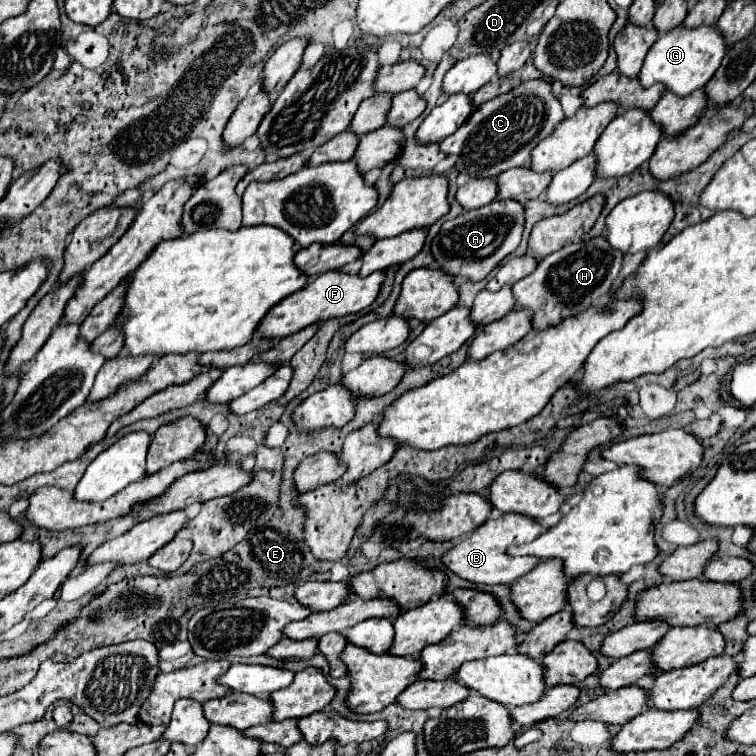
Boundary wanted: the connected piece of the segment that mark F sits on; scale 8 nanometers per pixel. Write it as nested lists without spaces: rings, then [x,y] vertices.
[[[328,270],[308,282],[308,286],[302,288],[302,292],[296,292],[282,300],[282,304],[276,304],[268,314],[266,320],[258,326],[258,334],[266,338],[284,338],[290,336],[310,324],[324,322],[328,318],[340,318],[348,314],[356,314],[364,308],[368,308],[380,294],[380,288],[384,284],[384,272],[374,272],[366,278],[358,274],[344,274],[340,270]]]

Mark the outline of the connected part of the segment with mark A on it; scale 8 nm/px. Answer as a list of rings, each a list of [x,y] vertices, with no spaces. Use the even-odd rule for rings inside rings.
[[[494,200],[482,208],[466,210],[454,220],[442,224],[438,236],[432,240],[434,260],[444,272],[452,276],[468,276],[470,280],[484,280],[508,254],[512,254],[522,238],[524,206],[516,200]]]

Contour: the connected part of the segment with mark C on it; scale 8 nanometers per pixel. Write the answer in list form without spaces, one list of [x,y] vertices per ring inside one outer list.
[[[544,78],[528,80],[508,94],[478,106],[454,134],[440,142],[440,150],[444,154],[458,154],[460,172],[470,172],[474,178],[496,178],[508,168],[530,166],[530,152],[562,118],[564,112],[552,94],[552,84]]]

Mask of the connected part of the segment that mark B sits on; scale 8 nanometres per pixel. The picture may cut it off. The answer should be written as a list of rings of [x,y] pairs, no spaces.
[[[492,512],[486,520],[486,524],[482,524],[482,528],[476,528],[472,532],[472,536],[462,538],[458,544],[454,544],[444,556],[442,556],[442,564],[454,572],[456,576],[460,576],[462,580],[474,582],[474,584],[510,584],[514,580],[518,580],[520,576],[524,576],[526,572],[530,572],[540,560],[536,560],[534,556],[524,556],[524,558],[512,558],[506,554],[506,548],[512,544],[524,544],[524,542],[532,542],[534,538],[538,538],[546,528],[538,526],[534,520],[530,520],[528,516],[516,516],[516,514],[500,514],[500,512]]]

